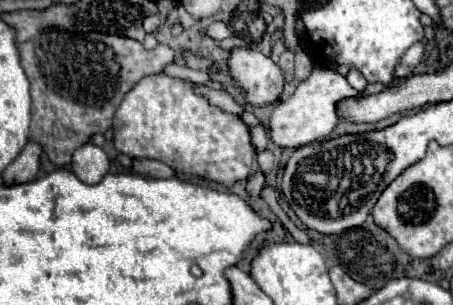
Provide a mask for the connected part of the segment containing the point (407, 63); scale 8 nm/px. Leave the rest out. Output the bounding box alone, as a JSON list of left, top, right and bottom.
[395,42,425,78]

